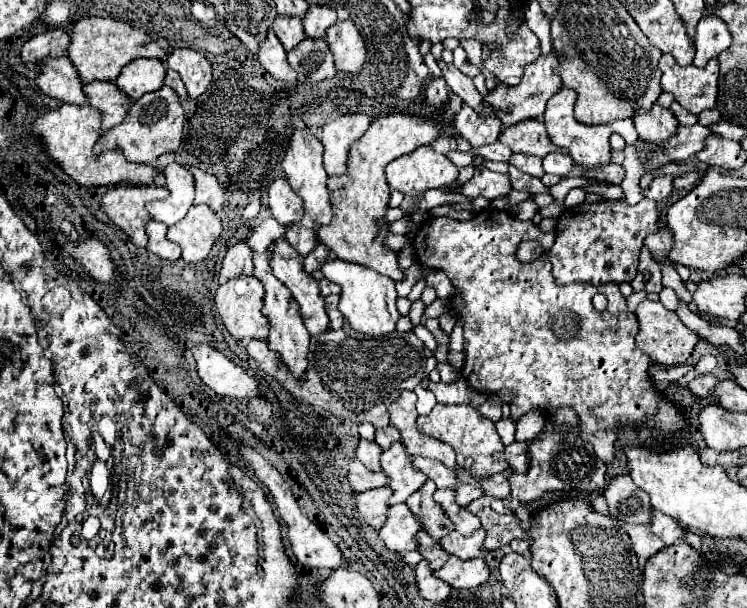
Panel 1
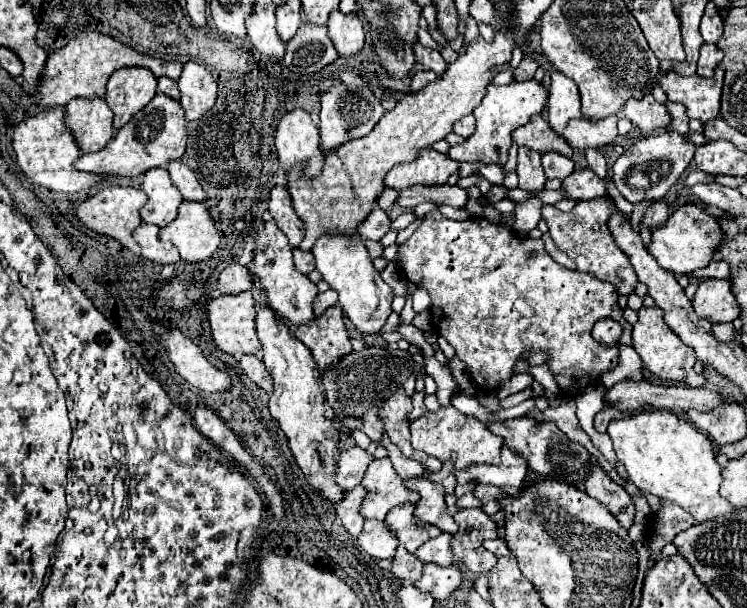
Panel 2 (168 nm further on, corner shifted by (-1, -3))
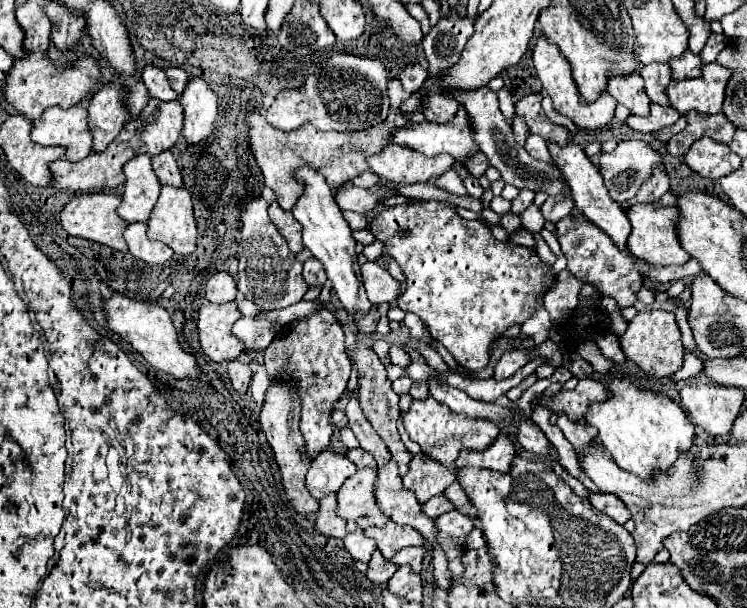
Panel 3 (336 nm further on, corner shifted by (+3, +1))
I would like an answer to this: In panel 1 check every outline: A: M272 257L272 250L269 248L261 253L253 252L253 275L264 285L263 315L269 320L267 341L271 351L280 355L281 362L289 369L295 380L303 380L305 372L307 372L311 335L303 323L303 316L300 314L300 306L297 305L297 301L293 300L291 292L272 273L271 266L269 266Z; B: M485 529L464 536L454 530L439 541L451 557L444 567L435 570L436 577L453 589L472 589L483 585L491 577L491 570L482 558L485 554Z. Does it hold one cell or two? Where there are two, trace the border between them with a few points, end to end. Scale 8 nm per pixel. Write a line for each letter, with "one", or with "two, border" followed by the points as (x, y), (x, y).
A: one
B: two, border (451, 556), (454, 555), (463, 559), (481, 558)

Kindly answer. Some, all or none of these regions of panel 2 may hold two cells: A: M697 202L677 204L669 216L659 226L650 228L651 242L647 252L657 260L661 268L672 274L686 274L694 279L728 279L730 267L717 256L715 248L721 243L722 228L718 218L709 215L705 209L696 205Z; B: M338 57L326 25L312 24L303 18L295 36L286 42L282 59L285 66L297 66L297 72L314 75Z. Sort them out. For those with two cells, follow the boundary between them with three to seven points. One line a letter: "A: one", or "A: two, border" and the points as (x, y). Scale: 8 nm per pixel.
A: two, border (716, 257), (702, 268), (696, 269), (691, 275)
B: one

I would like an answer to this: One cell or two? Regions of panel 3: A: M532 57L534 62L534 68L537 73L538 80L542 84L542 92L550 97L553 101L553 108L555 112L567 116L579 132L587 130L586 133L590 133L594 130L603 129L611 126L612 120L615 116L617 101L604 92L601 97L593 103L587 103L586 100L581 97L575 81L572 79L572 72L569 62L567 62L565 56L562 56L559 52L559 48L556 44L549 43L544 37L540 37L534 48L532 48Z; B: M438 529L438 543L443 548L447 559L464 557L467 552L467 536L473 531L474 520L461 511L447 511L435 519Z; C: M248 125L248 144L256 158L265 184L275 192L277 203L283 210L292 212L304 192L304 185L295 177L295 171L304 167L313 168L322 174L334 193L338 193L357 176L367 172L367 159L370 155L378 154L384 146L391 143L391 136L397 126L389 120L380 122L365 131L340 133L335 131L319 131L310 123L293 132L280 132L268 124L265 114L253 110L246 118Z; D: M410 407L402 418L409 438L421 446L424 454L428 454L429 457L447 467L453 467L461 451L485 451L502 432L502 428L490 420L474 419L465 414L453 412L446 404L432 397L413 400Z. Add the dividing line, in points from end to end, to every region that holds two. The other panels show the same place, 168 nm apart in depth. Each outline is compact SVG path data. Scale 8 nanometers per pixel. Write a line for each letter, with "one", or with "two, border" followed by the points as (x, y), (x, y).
A: one
B: one
C: one
D: one

